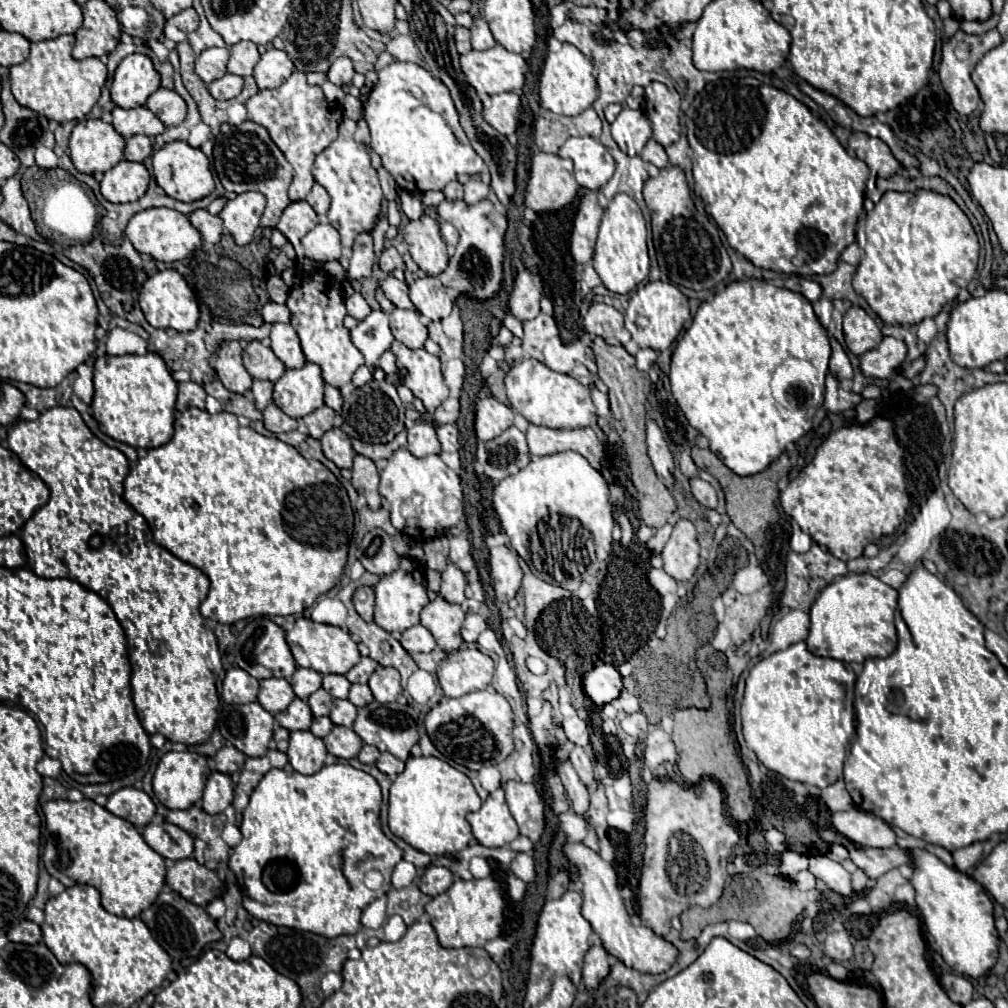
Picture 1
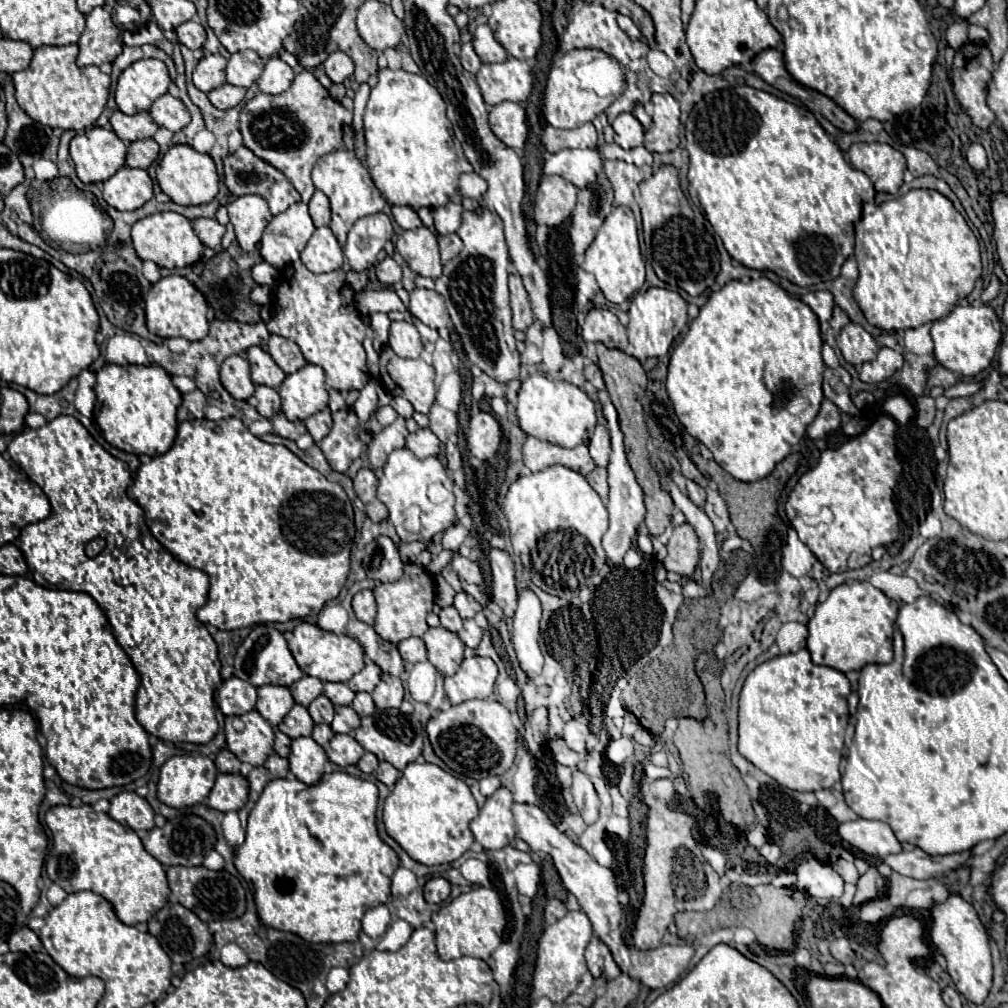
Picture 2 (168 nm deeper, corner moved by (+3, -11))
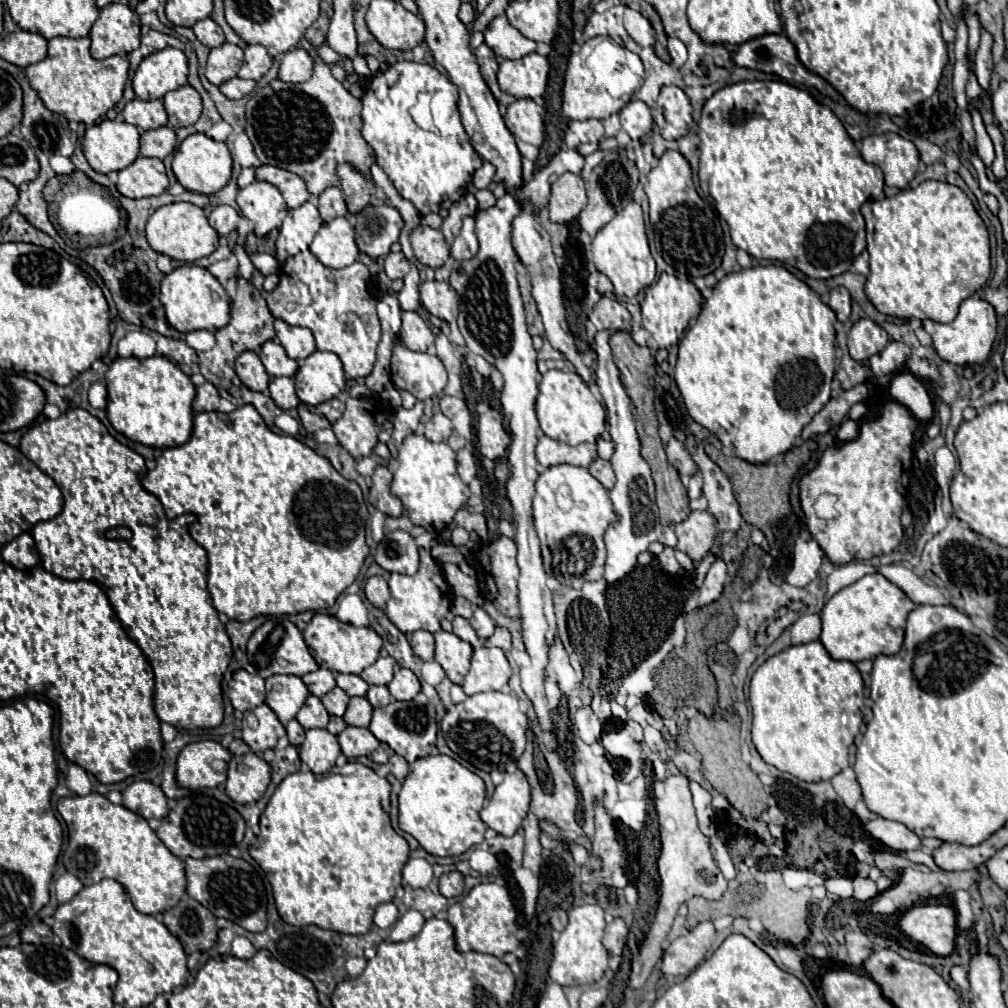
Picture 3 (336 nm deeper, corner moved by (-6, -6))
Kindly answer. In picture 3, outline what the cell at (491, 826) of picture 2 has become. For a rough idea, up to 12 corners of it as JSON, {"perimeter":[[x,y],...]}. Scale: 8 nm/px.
{"perimeter":[[522,770],[504,774],[482,822],[512,836],[530,808]]}

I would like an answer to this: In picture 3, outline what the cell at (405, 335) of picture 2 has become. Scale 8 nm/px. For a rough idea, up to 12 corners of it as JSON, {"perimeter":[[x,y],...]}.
{"perimeter":[[402,312],[398,338],[426,352],[436,340],[418,312]]}

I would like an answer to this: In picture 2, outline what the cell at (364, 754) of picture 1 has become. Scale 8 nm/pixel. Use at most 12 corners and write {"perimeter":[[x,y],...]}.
{"perimeter":[[365,753],[357,767],[363,773],[373,773],[379,765],[373,753]]}

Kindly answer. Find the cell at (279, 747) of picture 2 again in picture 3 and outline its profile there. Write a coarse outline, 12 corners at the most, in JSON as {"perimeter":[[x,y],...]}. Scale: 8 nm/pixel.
{"perimeter":[[296,720],[286,724],[288,740],[292,746],[304,742],[304,728]]}

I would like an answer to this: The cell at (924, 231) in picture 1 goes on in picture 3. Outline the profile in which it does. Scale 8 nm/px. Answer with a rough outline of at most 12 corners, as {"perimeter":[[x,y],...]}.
{"perimeter":[[948,182],[861,207],[866,296],[952,322],[990,276],[988,230]]}

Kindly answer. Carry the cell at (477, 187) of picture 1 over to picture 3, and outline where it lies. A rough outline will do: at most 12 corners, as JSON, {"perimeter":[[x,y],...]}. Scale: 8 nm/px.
{"perimeter":[[488,188],[476,190],[480,210],[496,204],[494,194]]}

